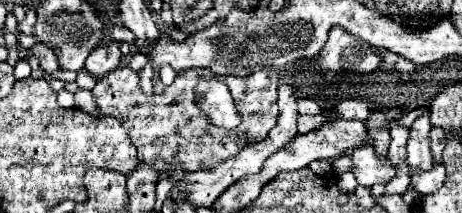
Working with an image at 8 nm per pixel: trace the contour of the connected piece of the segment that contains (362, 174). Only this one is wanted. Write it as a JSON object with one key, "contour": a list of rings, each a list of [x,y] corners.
{"contour":[[[372,145],[358,147],[350,153],[352,157],[352,173],[356,175],[362,187],[372,187],[376,183],[388,183],[394,177],[394,167],[388,159],[378,159]]]}

